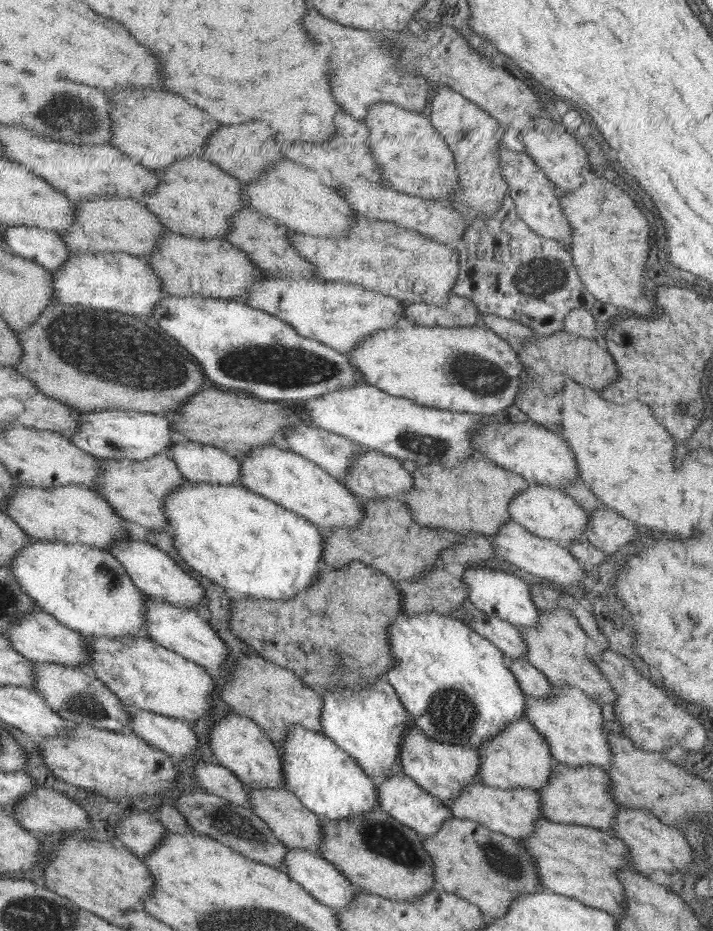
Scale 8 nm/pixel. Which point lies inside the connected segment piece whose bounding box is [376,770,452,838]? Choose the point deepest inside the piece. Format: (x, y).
(410, 804)

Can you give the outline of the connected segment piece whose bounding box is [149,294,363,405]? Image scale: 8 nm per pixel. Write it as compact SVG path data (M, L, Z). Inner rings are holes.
M165 294L154 306L151 324L167 336L174 338L179 346L199 363L205 376L215 388L243 390L262 401L276 401L292 405L313 400L326 392L339 390L342 386L355 386L363 382L362 374L350 363L347 354L333 350L324 343L305 338L296 330L268 312L254 309L235 299L209 298L199 295L177 297Z

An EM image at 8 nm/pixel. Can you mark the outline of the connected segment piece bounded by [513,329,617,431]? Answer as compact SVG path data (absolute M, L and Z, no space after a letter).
M564 329L558 330L553 334L533 337L533 339L522 344L522 348L520 348L519 352L517 351L517 354L521 358L521 362L523 362L523 366L525 366L525 372L529 376L523 378L527 384L523 386L523 390L516 394L516 400L513 404L527 416L529 421L550 430L561 430L559 426L560 416L562 415L560 407L562 406L564 383L567 378L572 377L575 383L589 387L597 392L601 392L602 388L610 387L616 383L613 380L617 378L617 370L613 366L613 360L607 354L607 350L598 347L593 338L581 338L575 334L569 335L566 334Z

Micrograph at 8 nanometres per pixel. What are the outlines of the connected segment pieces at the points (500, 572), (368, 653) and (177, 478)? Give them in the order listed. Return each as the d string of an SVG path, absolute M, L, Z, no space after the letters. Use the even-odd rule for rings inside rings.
M482 564L481 569L465 569L462 578L468 592L467 604L487 615L506 621L517 629L531 629L538 624L539 609L532 602L529 585L507 572L503 566Z
M351 561L345 566L335 568L321 568L314 582L308 586L305 592L298 592L291 598L275 601L275 604L265 604L261 599L259 601L257 612L265 612L267 608L293 608L295 612L269 612L265 614L267 618L279 622L273 624L271 628L255 628L257 634L263 632L275 632L273 636L287 636L291 640L291 650L285 650L281 658L275 658L273 664L291 670L299 676L303 685L312 690L334 690L334 688L343 689L361 689L379 678L393 667L393 654L390 653L388 644L388 627L397 619L403 611L401 610L401 596L398 586L393 579L370 565L364 565L362 562Z
M168 453L155 454L145 460L103 458L98 461L100 474L93 491L101 495L102 499L108 502L122 519L140 524L148 530L159 531L167 528L168 518L164 513L164 500L168 494L187 481Z

